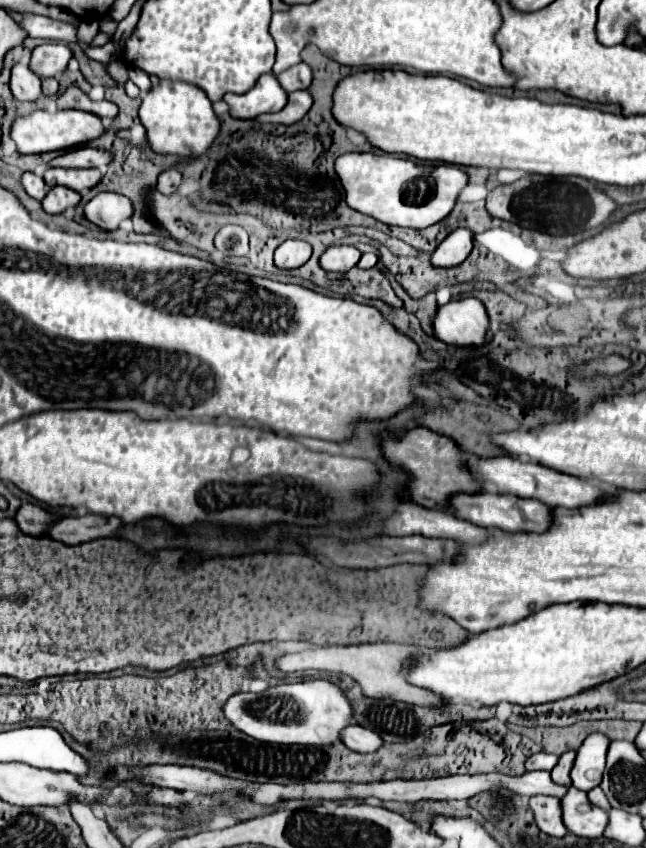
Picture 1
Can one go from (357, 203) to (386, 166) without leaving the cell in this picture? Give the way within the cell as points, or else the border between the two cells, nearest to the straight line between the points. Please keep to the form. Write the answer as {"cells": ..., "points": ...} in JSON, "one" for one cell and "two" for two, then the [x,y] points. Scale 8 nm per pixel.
{"cells":"one","points":[[379,193]]}

